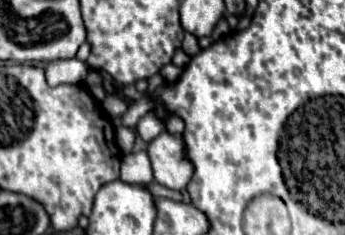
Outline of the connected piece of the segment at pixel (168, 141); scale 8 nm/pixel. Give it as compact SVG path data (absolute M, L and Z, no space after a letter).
M166 131L160 133L154 141L150 141L148 157L152 161L156 183L176 191L186 189L194 169L184 157L182 137L174 137Z

